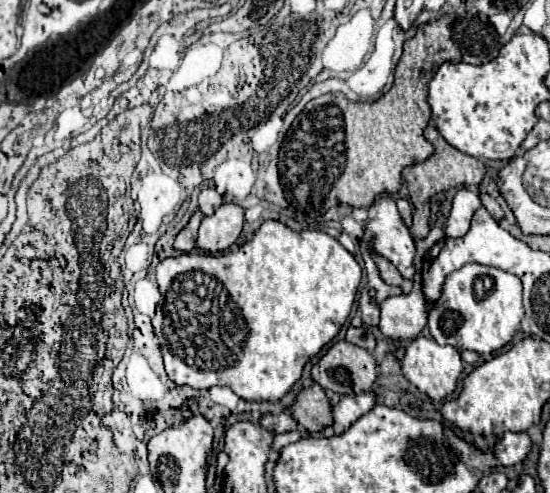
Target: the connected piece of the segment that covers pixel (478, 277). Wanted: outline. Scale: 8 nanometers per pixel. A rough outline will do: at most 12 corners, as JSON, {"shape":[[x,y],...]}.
{"shape":[[467,263],[429,309],[439,345],[483,357],[523,319],[521,281]]}

